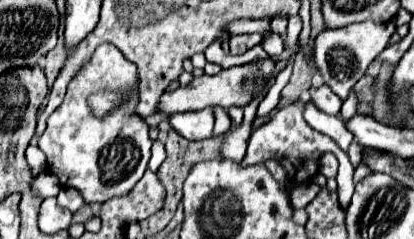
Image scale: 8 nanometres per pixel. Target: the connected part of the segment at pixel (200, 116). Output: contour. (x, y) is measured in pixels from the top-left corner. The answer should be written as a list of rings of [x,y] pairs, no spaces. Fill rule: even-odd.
[[[204,109],[204,111],[192,111],[192,113],[178,113],[172,115],[170,127],[180,133],[188,141],[198,141],[198,139],[208,139],[212,137],[212,127],[214,127],[214,109]]]

